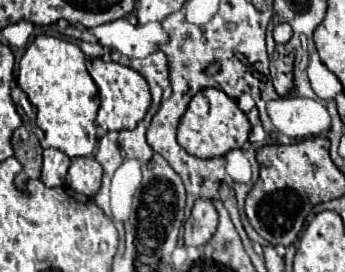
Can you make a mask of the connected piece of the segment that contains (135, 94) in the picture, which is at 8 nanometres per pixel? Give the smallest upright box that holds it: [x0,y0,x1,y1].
[90,58,150,130]

